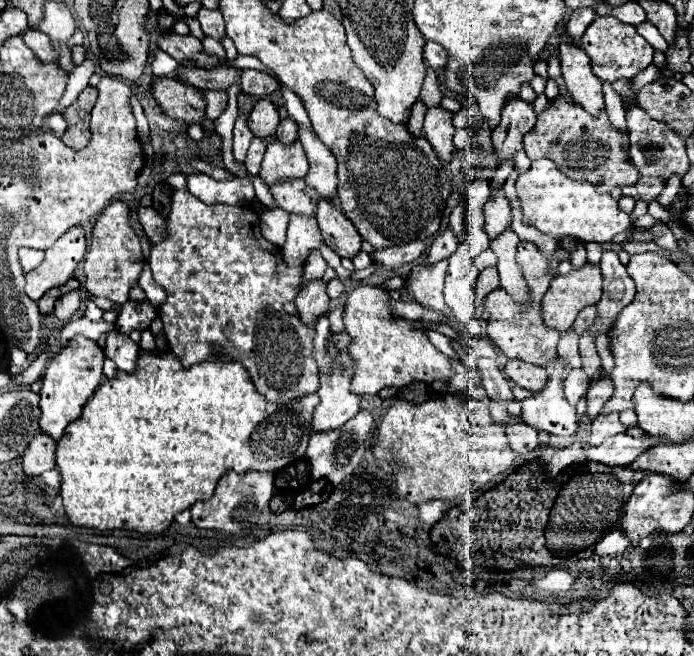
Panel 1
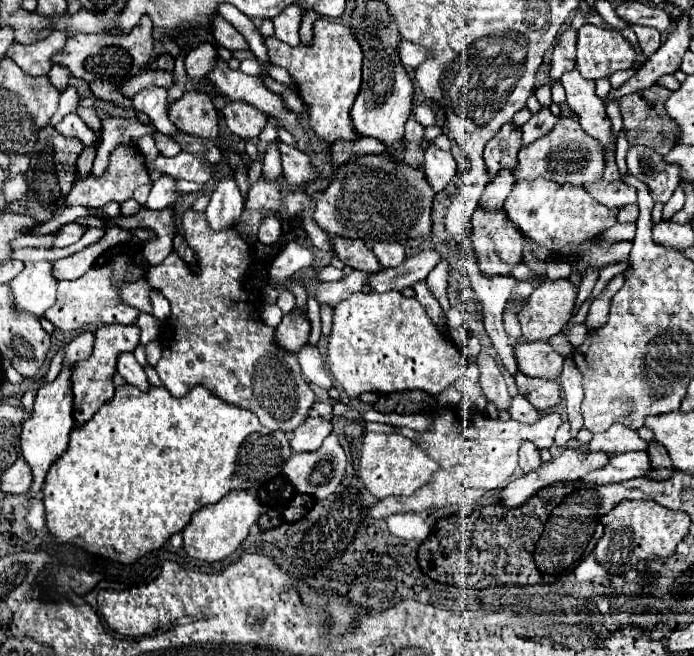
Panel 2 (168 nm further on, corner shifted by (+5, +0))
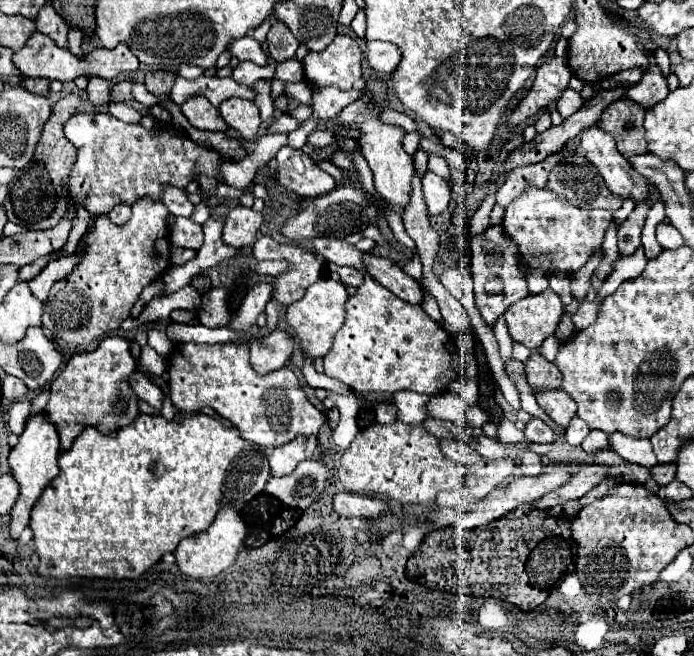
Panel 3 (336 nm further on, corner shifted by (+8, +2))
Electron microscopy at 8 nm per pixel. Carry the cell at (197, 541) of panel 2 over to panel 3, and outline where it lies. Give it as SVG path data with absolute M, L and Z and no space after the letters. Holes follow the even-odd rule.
M222 506L216 520L212 522L212 526L208 530L184 538L180 542L180 546L176 548L176 562L178 562L180 572L184 572L186 576L194 576L194 578L218 576L222 570L226 570L228 566L234 564L238 548L244 542L244 536L246 536L246 524L244 524L244 518L240 516L238 508Z

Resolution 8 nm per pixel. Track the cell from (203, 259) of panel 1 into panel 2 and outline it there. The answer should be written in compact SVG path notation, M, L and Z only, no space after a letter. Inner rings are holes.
M185 210L181 224L187 244L199 256L199 274L193 274L175 252L171 252L159 266L151 266L147 270L149 286L161 290L171 304L171 318L165 324L169 340L161 340L163 356L155 366L163 386L177 398L185 396L193 386L207 386L207 390L219 400L255 412L265 428L293 432L309 418L315 394L301 376L297 356L283 352L273 344L273 328L263 324L259 318L261 296L249 294L243 288L243 276L251 264L249 244L235 232L235 228L221 232L211 230L203 212Z

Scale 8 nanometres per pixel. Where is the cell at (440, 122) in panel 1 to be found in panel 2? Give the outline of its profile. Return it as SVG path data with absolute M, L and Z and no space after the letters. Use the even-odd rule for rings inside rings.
M433 144L425 150L425 176L427 182L431 184L433 192L441 192L445 190L445 186L451 182L451 178L457 172L455 160L451 156L451 152L443 152L439 148L435 148Z

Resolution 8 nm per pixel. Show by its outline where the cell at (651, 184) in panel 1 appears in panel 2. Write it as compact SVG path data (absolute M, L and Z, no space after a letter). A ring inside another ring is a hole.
M601 178L595 184L585 184L583 188L587 188L597 202L607 204L609 208L617 208L617 210L625 208L627 204L633 204L637 200L637 190L629 184L619 182L619 180L605 182Z

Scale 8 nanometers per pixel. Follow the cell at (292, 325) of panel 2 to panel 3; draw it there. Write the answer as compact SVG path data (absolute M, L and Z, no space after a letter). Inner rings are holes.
M272 330L268 336L254 338L250 344L250 362L256 372L266 374L290 362L294 352L294 338L284 330Z

